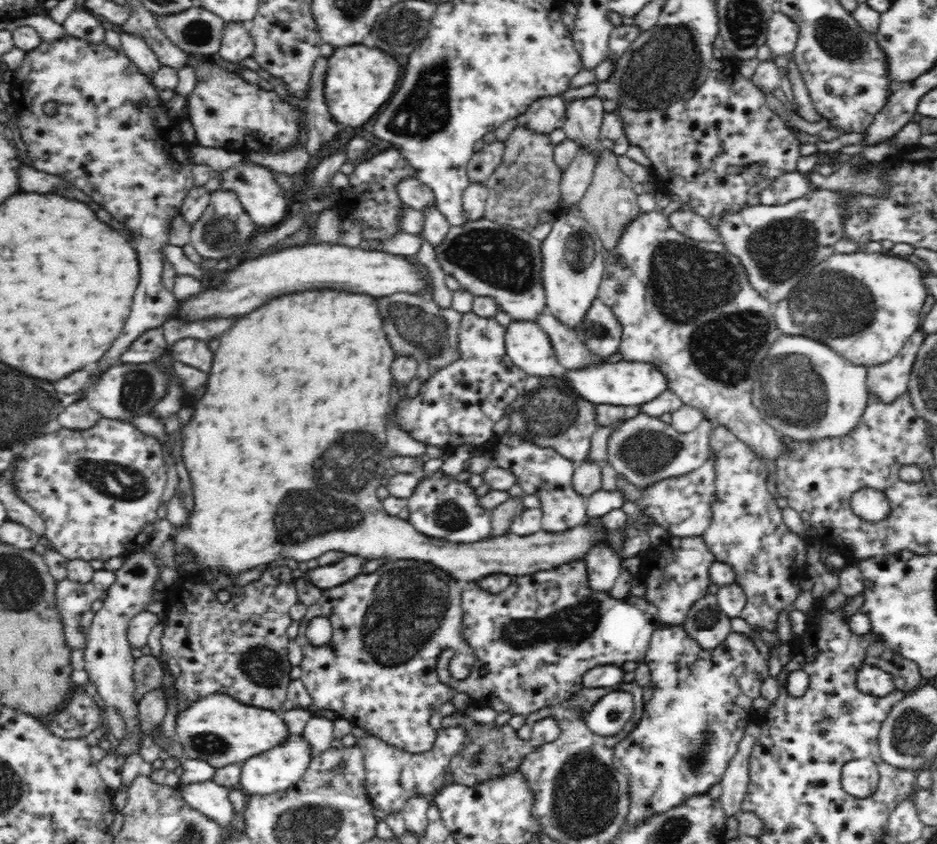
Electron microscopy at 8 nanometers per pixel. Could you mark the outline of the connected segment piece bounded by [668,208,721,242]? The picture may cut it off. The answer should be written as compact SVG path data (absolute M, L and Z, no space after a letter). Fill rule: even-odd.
M680 208L668 220L674 230L691 237L692 240L721 242L717 230L704 217L694 213L694 210L685 212Z

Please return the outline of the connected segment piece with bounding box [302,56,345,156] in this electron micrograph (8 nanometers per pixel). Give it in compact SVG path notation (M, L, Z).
M320 56L315 63L311 74L310 88L308 88L308 96L302 99L303 103L306 104L304 112L308 114L308 142L305 148L308 149L310 156L316 154L323 146L328 146L345 128L332 120L328 106L324 104L326 102L324 90L325 75L329 66L328 59Z

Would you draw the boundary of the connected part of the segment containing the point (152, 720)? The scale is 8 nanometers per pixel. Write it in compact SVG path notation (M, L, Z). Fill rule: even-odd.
M152 690L137 701L140 729L144 734L150 734L152 730L156 730L163 722L164 716L168 714L168 702L164 693L165 690Z

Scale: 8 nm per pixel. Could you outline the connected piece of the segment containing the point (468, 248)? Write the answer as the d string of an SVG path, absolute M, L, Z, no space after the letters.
M482 217L476 221L461 226L451 225L442 244L436 248L437 260L441 268L454 276L460 286L470 291L474 296L489 296L493 298L500 311L507 312L512 321L532 321L547 308L545 303L544 283L541 282L541 242L520 228L500 224L498 221Z

